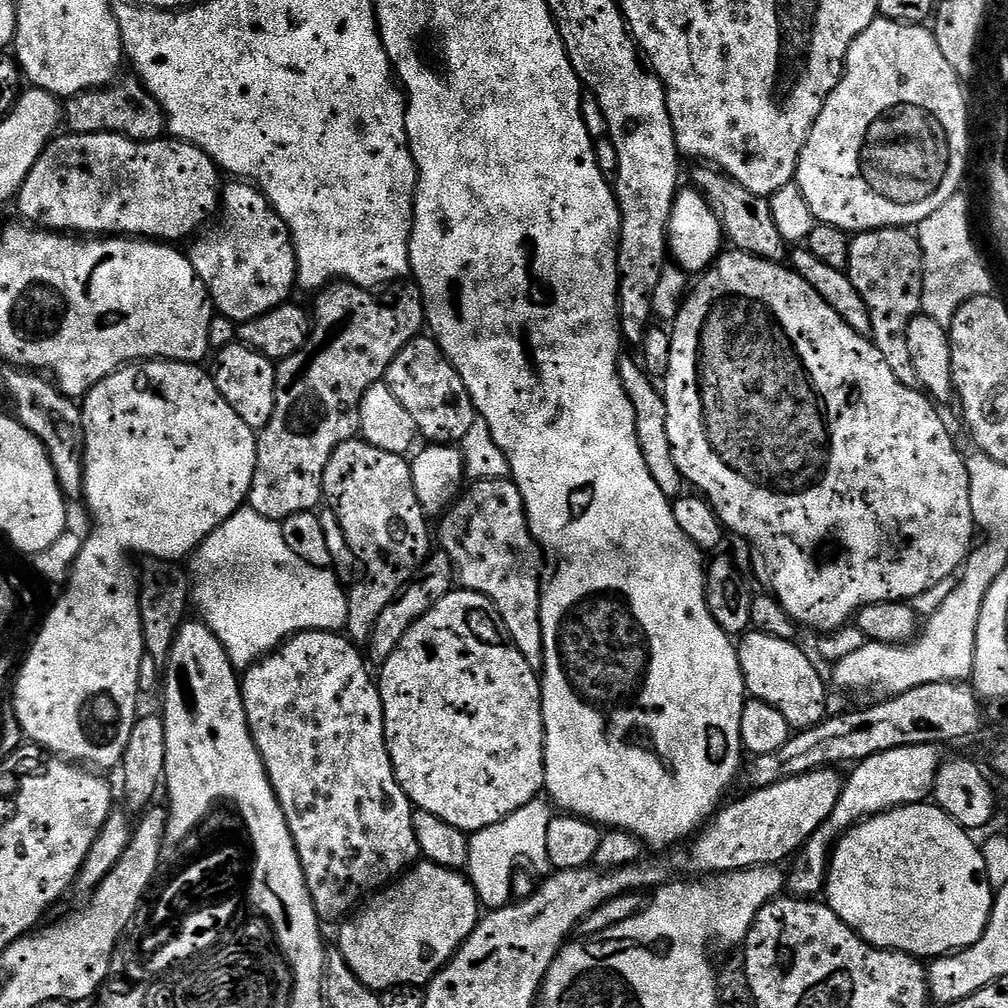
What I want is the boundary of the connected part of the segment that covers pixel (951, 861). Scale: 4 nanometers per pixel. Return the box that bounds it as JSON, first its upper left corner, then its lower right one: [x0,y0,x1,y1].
[826,802,994,958]

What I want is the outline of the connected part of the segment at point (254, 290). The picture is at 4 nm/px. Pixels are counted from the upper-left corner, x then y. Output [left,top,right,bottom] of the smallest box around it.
[190,182,296,325]

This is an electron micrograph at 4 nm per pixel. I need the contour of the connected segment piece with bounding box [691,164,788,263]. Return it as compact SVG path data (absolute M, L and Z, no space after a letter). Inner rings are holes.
M698 164L692 172L691 183L697 191L703 193L708 204L716 212L724 227L725 237L729 239L737 251L762 257L772 263L783 263L788 256L788 244L774 223L771 203L767 197L752 194L740 183L725 176L718 168L709 164Z

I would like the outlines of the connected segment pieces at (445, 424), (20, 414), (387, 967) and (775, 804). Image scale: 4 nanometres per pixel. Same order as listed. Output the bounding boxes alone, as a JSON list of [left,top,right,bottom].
[[383,334,478,445],[4,370,84,501],[338,862,482,990],[673,767,844,874]]

